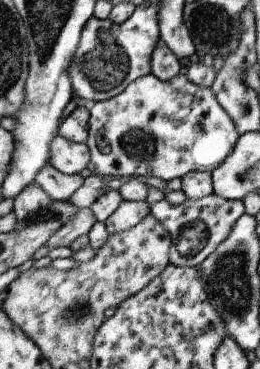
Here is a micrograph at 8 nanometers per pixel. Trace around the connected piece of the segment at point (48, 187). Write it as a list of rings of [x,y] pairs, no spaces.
[[[47,164],[36,176],[36,184],[40,184],[54,200],[67,200],[84,184],[85,178],[78,175],[67,175],[60,172],[52,164]]]

